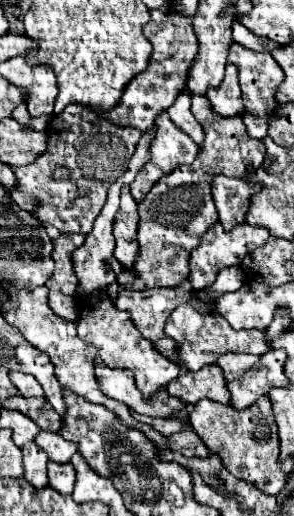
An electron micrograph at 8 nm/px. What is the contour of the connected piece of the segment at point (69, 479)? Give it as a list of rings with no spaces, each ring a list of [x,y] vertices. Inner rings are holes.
[[[49,462],[47,464],[47,476],[49,476],[49,486],[61,494],[71,494],[73,484],[75,484],[75,468],[67,464],[57,464]]]

